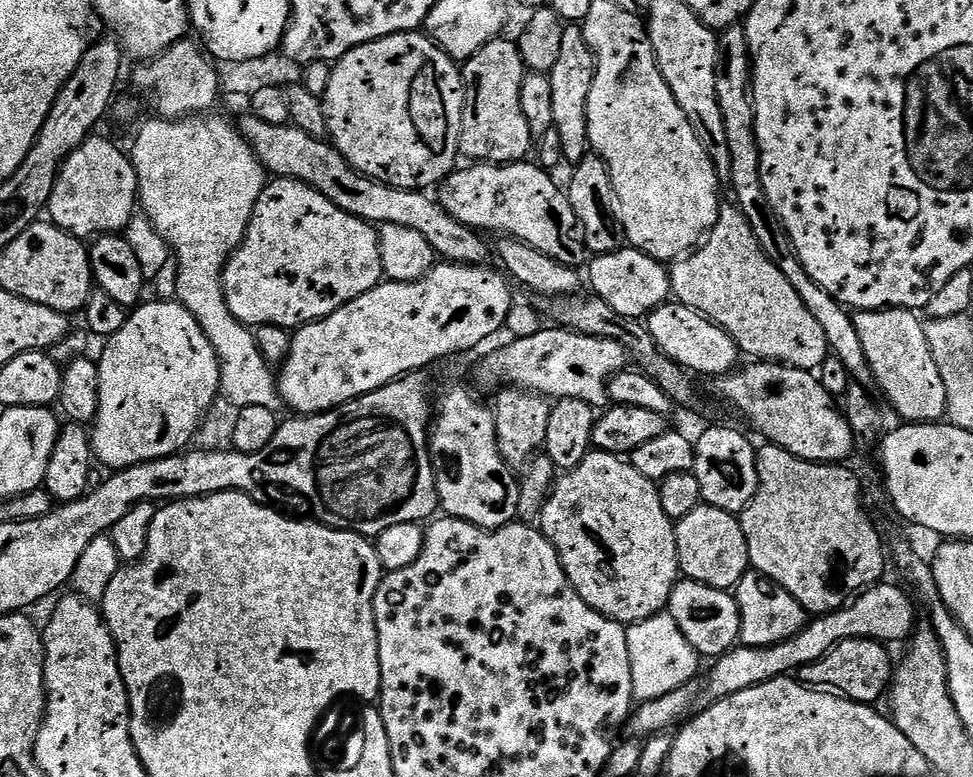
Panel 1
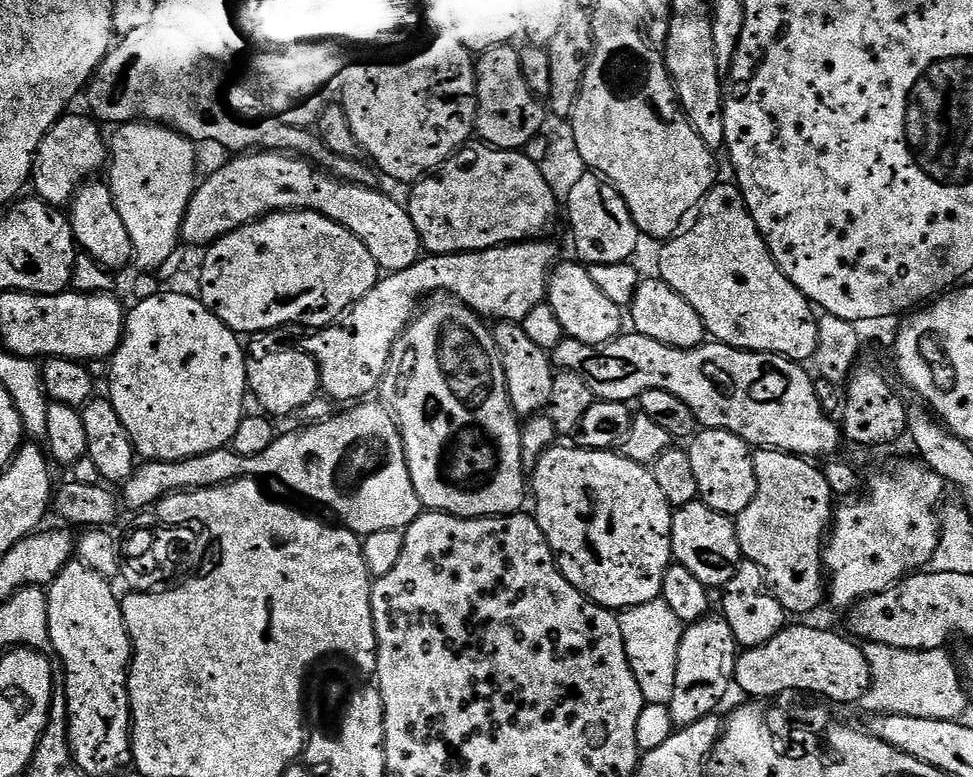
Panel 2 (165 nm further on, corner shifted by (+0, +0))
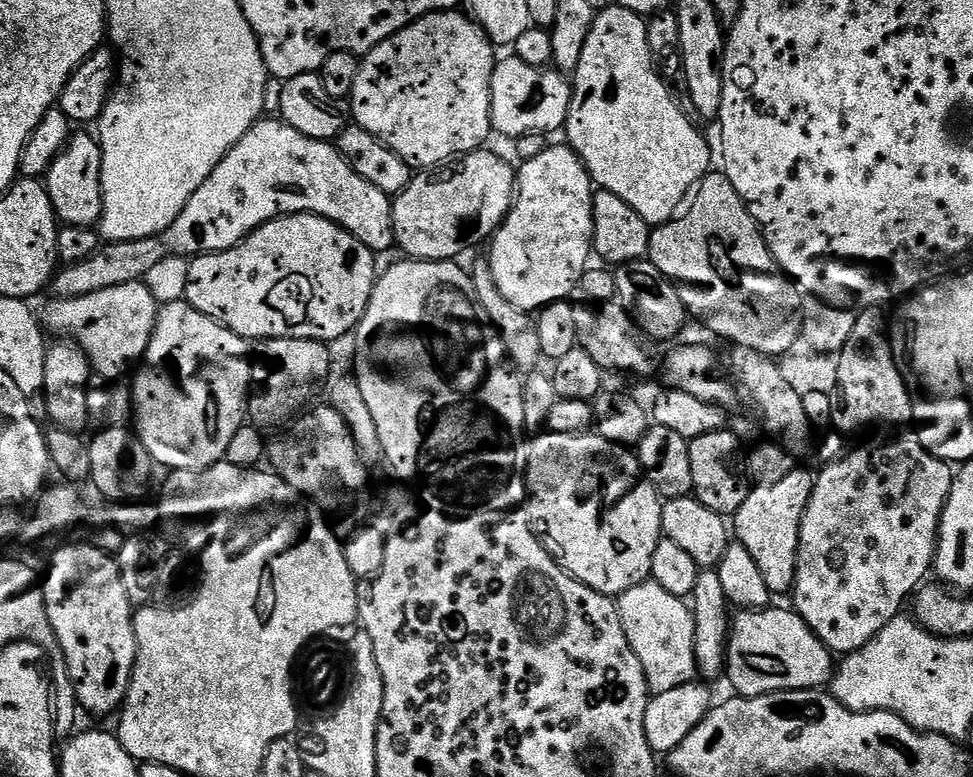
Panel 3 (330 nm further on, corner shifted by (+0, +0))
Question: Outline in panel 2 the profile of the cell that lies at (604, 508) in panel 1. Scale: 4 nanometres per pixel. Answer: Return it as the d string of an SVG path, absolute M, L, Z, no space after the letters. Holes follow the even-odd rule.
M553 446L547 448L542 454L542 458L535 466L534 475L530 480L530 492L536 495L536 512L534 511L534 519L542 530L542 534L546 538L546 542L552 548L552 553L556 556L556 564L560 568L561 574L571 582L573 586L584 593L588 599L593 600L596 604L600 604L603 608L613 610L623 610L633 608L634 606L642 606L651 600L661 599L664 590L664 579L668 573L670 565L673 563L672 558L672 513L674 511L671 504L666 502L666 497L662 494L662 489L658 487L658 482L654 482L654 474L651 467L639 464L638 462L630 462L625 456L617 454L615 451L593 452L591 448L577 448L569 446L569 448L560 448L561 446Z

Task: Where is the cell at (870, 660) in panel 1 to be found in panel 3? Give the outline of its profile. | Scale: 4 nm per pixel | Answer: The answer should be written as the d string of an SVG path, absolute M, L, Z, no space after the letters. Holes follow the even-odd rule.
M776 607L740 610L731 617L726 677L740 696L810 692L823 689L831 681L833 653L791 607Z

